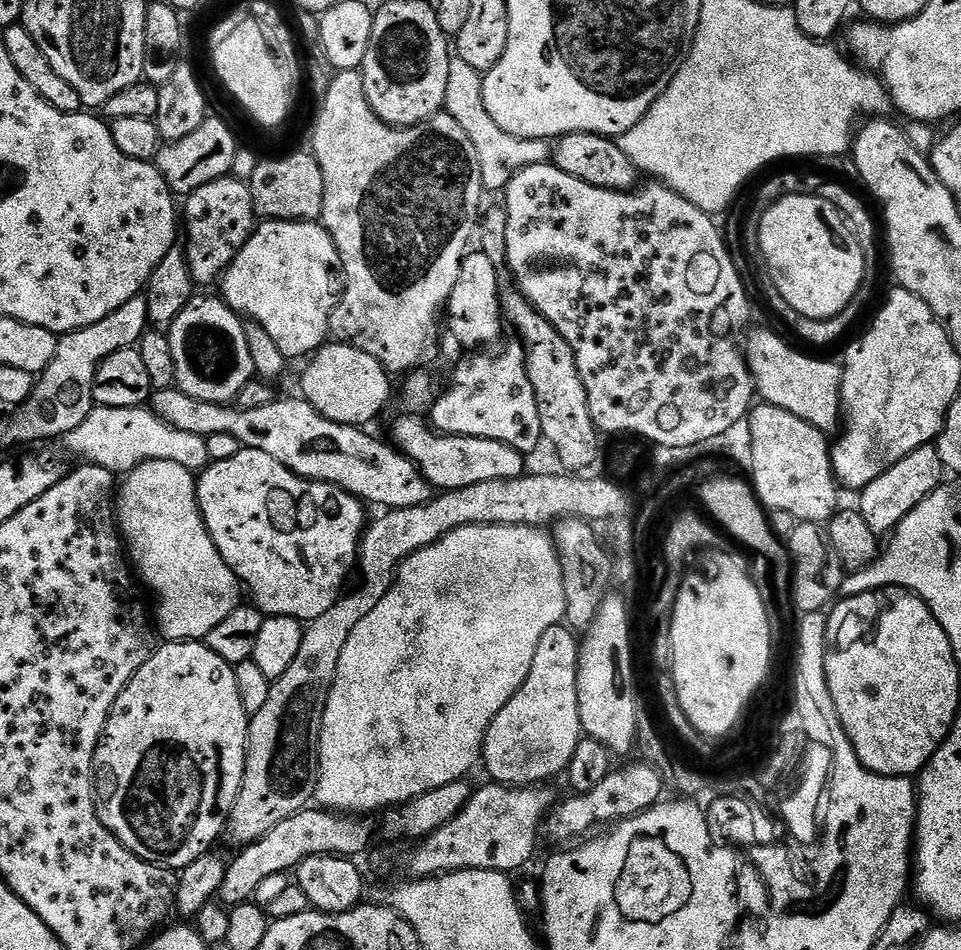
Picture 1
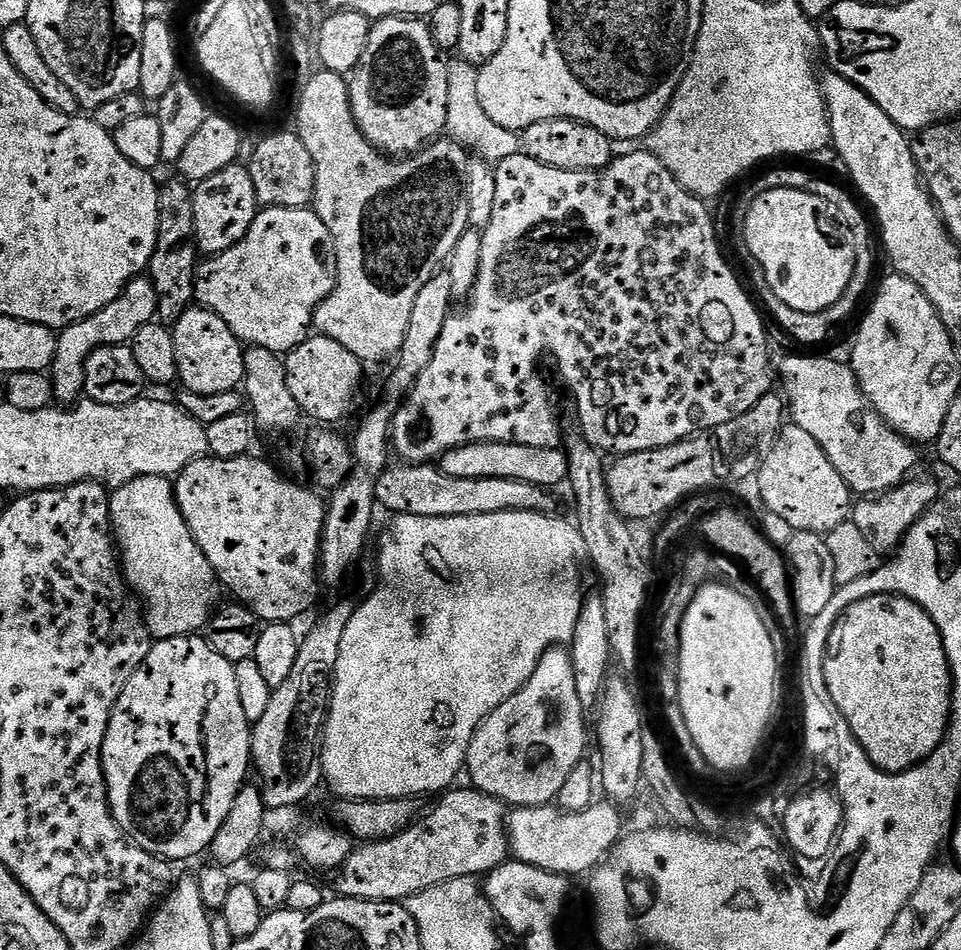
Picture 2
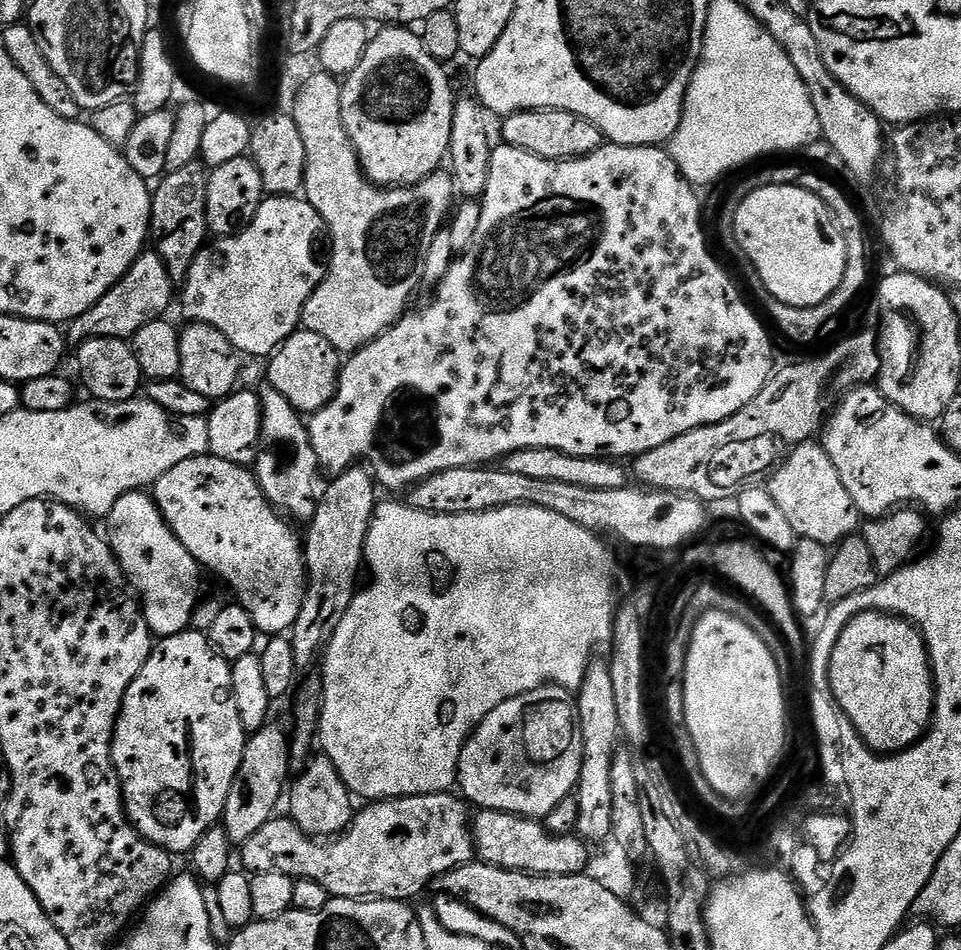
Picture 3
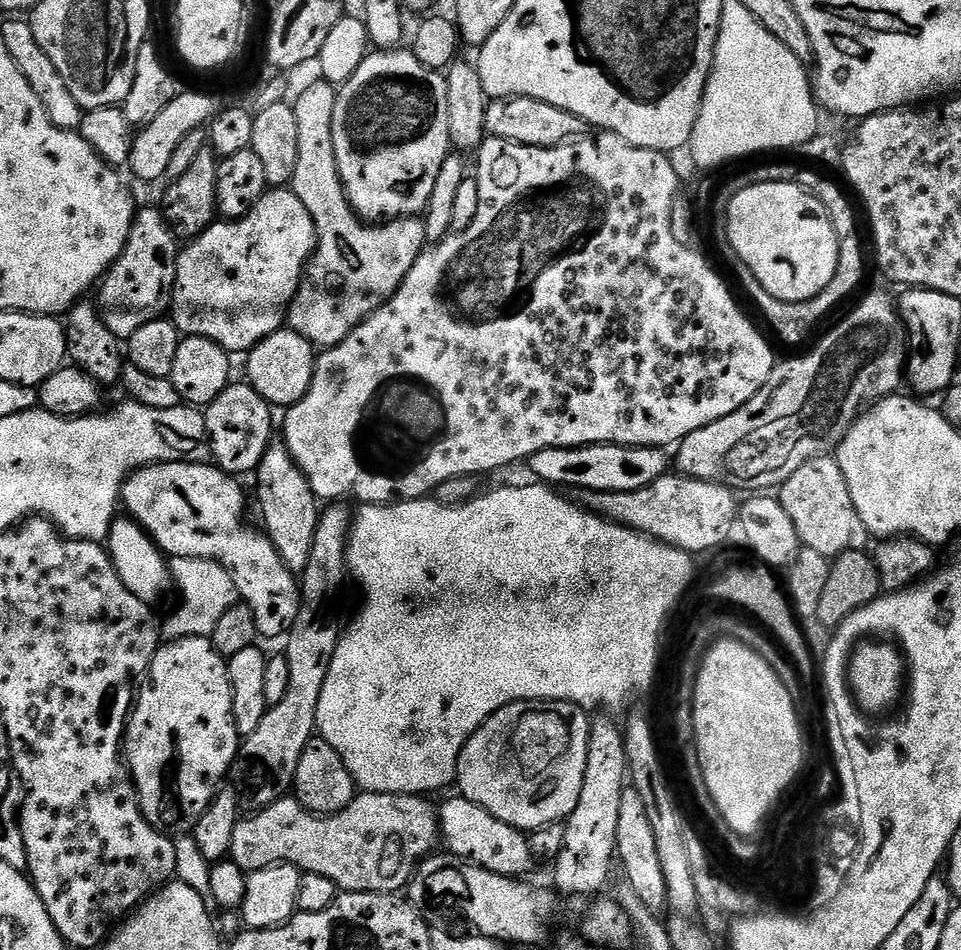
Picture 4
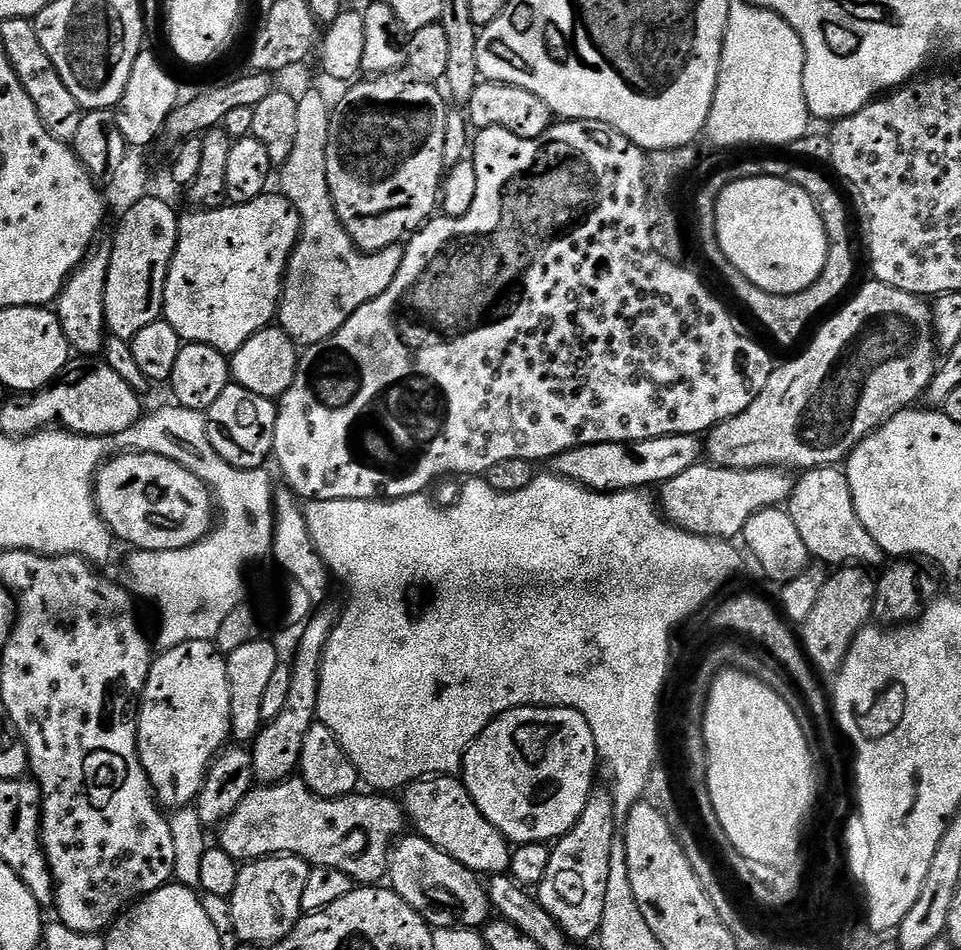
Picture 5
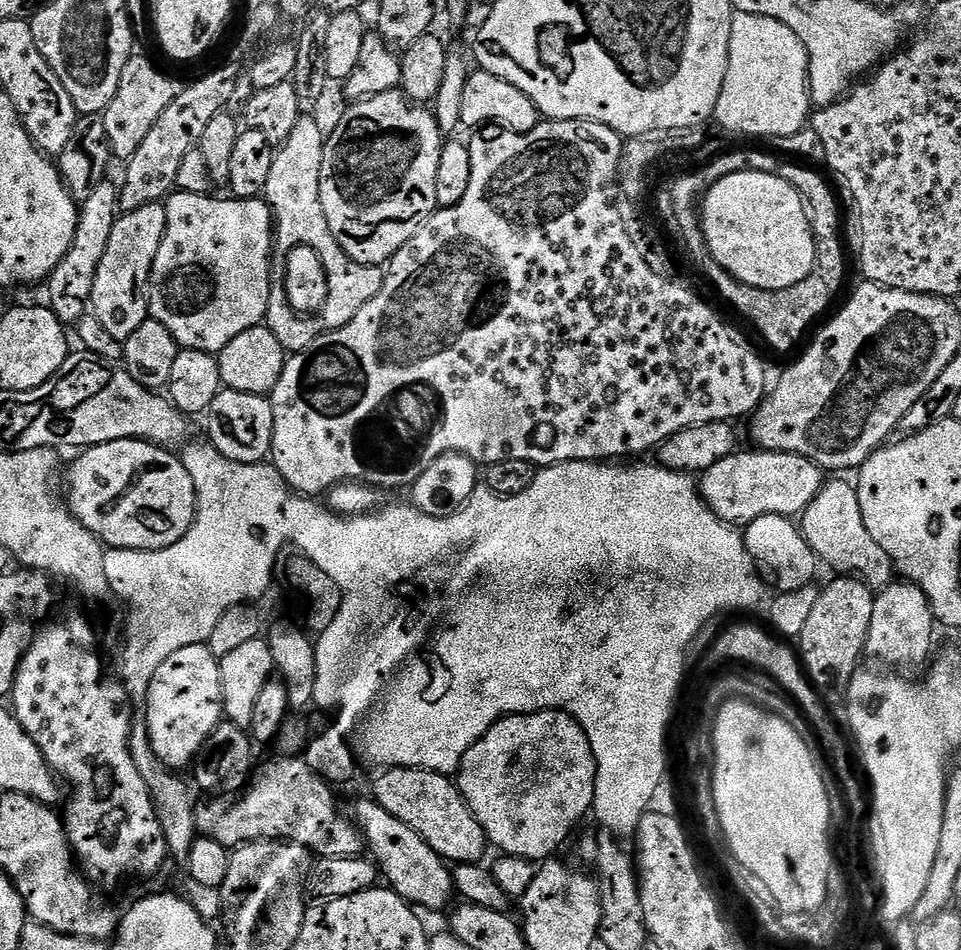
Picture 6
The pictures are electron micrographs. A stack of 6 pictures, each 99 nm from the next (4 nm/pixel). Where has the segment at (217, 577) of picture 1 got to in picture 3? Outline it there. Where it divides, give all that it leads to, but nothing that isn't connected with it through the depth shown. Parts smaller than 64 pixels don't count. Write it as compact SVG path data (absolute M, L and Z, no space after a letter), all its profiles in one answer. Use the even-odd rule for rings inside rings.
M144 490L127 492L124 497L118 498L106 517L106 523L108 545L143 607L153 637L163 638L189 631L192 616L202 600L202 569L190 550L178 542L155 499Z

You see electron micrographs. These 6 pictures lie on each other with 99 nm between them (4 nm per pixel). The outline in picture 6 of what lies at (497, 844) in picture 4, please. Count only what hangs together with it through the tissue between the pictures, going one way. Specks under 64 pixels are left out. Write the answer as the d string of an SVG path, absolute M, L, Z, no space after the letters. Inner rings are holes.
M389 768L381 771L380 776L372 784L371 795L377 804L386 810L386 814L394 814L398 822L410 826L418 838L422 838L436 851L446 862L453 865L479 864L485 858L484 851L489 851L488 835L482 830L478 818L470 810L468 803L464 801L464 795L460 793L457 781L452 776L443 776L437 772L427 772L421 768Z

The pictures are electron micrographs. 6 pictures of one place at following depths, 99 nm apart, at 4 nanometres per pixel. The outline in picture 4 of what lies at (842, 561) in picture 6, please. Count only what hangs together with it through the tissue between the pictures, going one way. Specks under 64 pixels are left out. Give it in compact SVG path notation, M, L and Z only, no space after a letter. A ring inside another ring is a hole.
M832 456L814 458L806 462L806 466L798 466L794 474L778 489L778 499L782 510L790 514L790 522L794 522L794 530L798 530L798 538L803 547L818 550L818 554L835 558L847 552L862 552L869 546L870 537L862 518L858 518L858 510L854 510L854 498L850 498L850 486L846 486L846 478L842 478L842 470Z

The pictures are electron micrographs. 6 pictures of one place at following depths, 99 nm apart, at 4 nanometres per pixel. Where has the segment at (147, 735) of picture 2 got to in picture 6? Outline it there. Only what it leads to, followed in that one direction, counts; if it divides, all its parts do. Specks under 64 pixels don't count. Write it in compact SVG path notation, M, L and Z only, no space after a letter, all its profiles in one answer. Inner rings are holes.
M207 644L182 646L182 650L170 654L170 658L166 658L162 666L158 666L158 674L154 674L148 687L146 707L148 709L145 710L143 719L148 726L148 737L154 754L169 770L187 769L202 750L206 738L210 738L213 730L225 719L220 662L218 657L208 649Z

